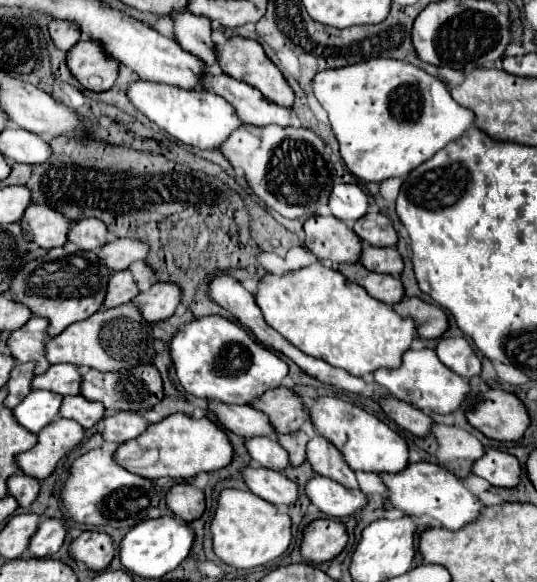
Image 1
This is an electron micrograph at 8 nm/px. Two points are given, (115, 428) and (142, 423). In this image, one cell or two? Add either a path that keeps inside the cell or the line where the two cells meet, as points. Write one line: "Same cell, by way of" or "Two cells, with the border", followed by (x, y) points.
Same cell, by way of (128, 431)

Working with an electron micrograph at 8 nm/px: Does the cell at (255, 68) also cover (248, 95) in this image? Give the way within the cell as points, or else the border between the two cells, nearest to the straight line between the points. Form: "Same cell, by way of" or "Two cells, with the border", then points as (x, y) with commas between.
Two cells, with the border (224, 73), (240, 82), (254, 86), (268, 100), (282, 106), (292, 107)

